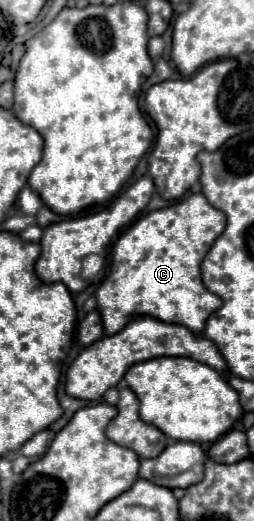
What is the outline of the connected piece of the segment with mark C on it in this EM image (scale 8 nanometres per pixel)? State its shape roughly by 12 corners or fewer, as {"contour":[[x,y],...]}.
{"contour":[[192,194],[130,224],[96,290],[106,334],[136,316],[202,334],[200,264],[226,216]]}

